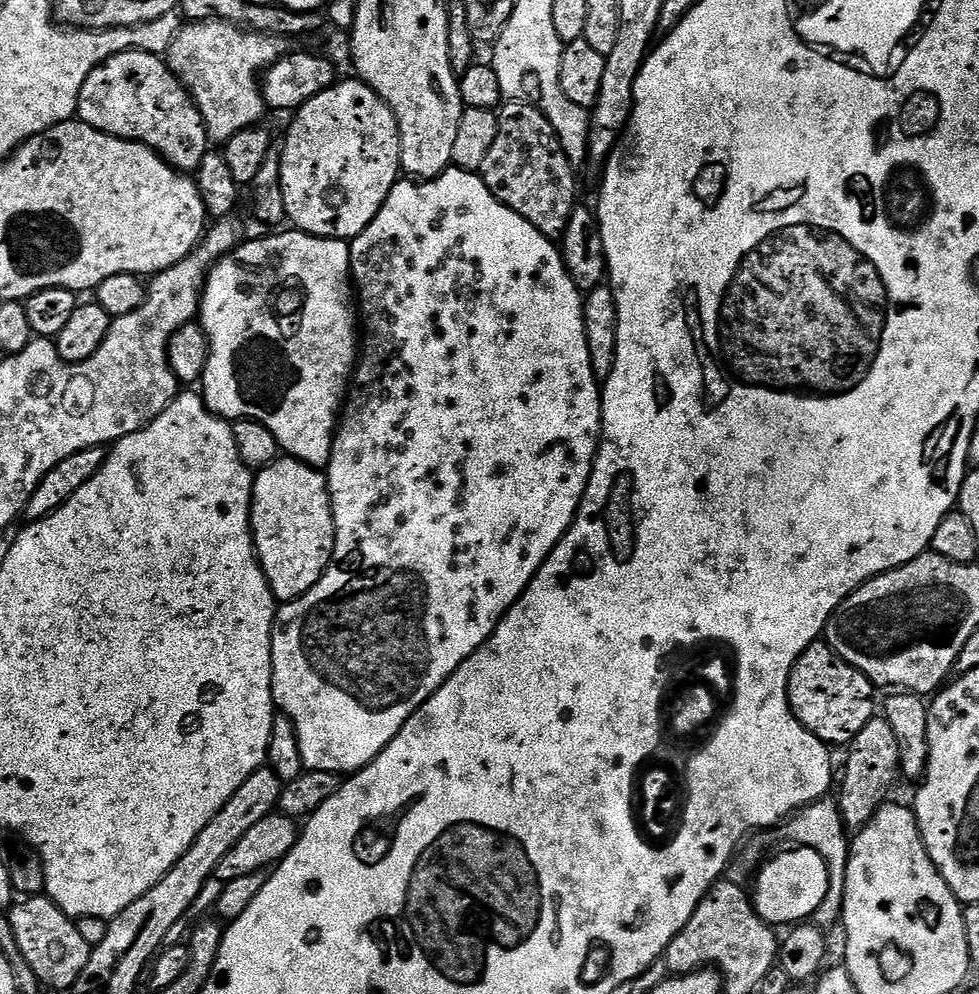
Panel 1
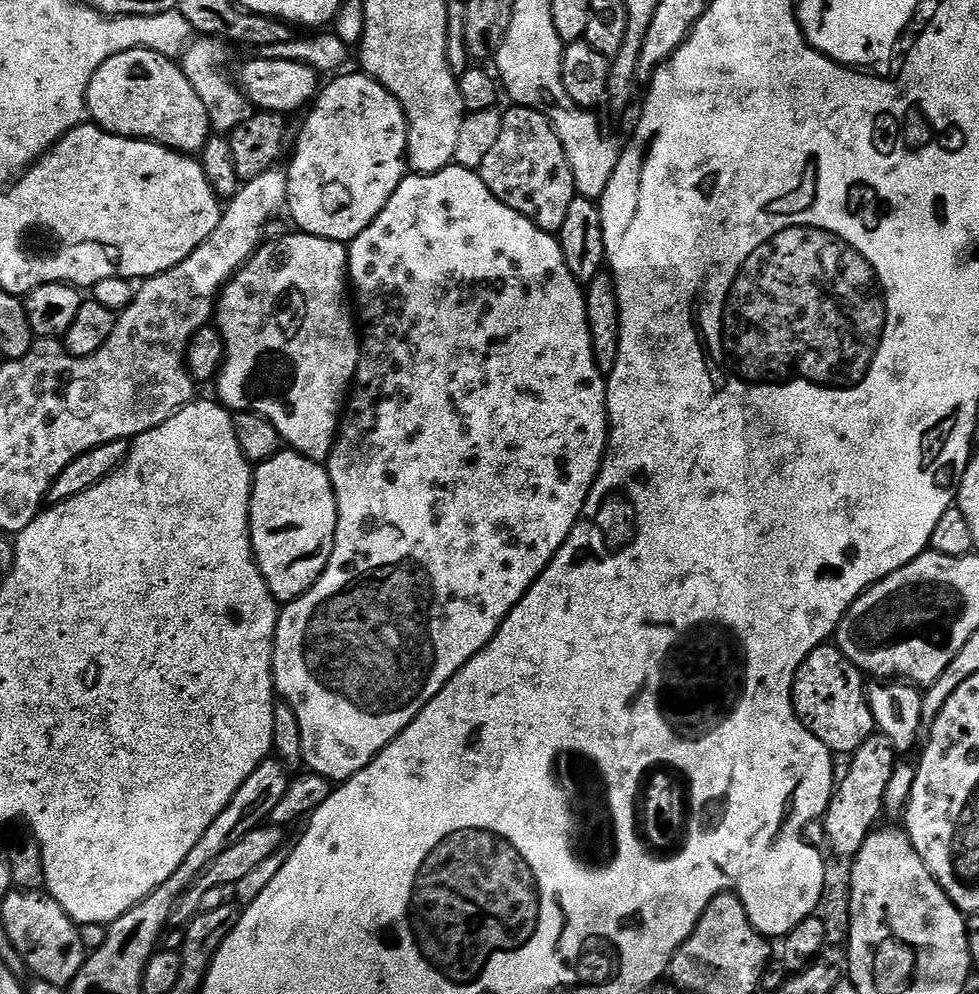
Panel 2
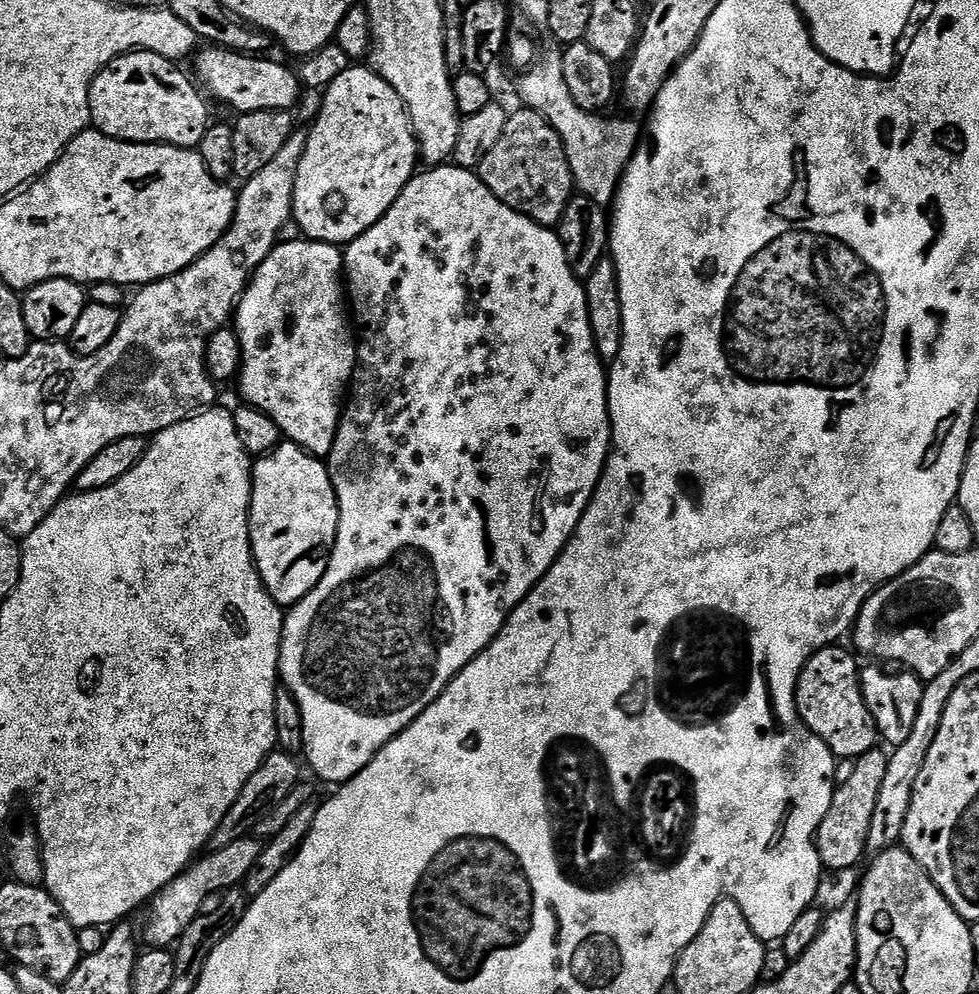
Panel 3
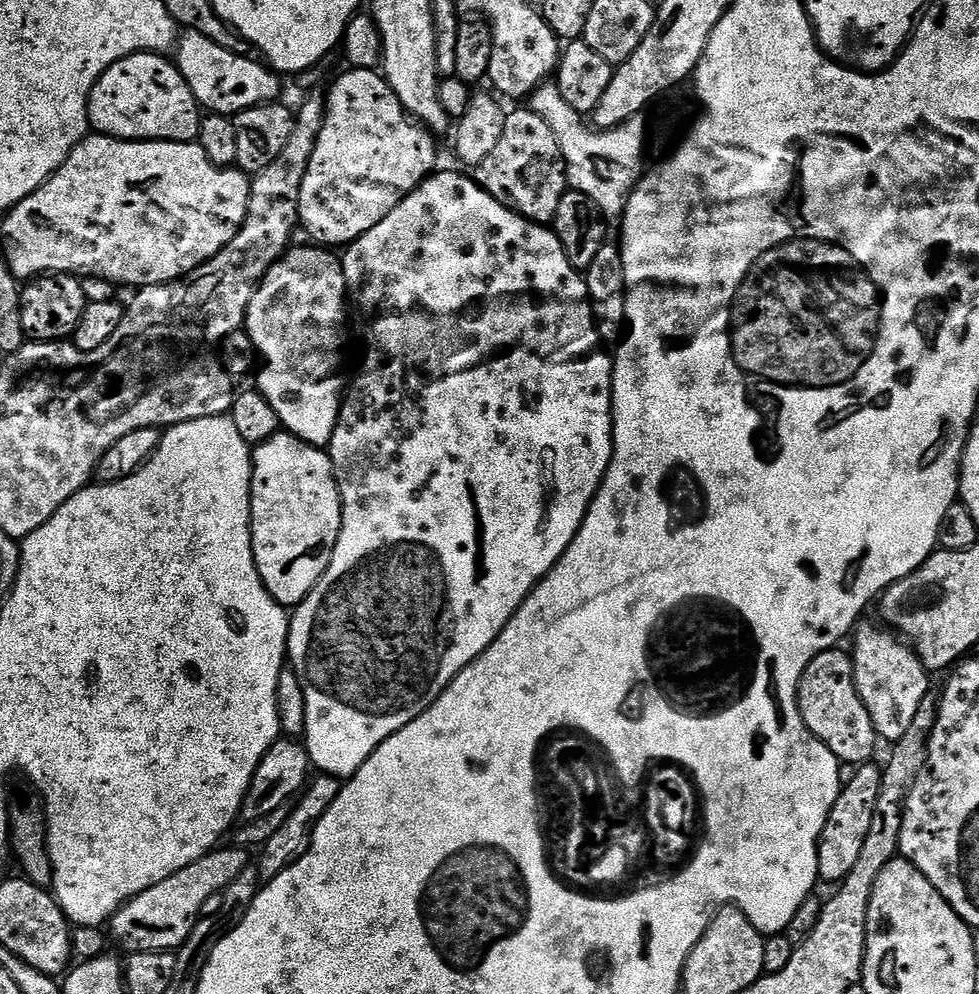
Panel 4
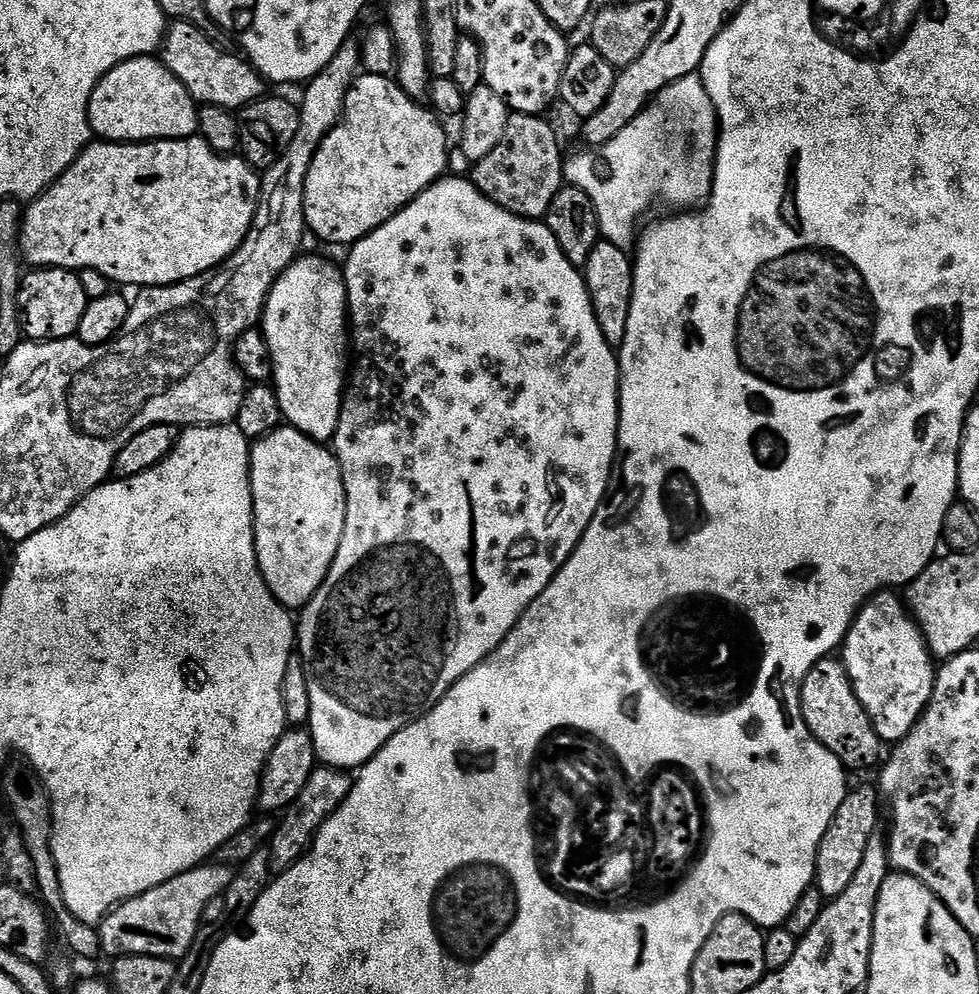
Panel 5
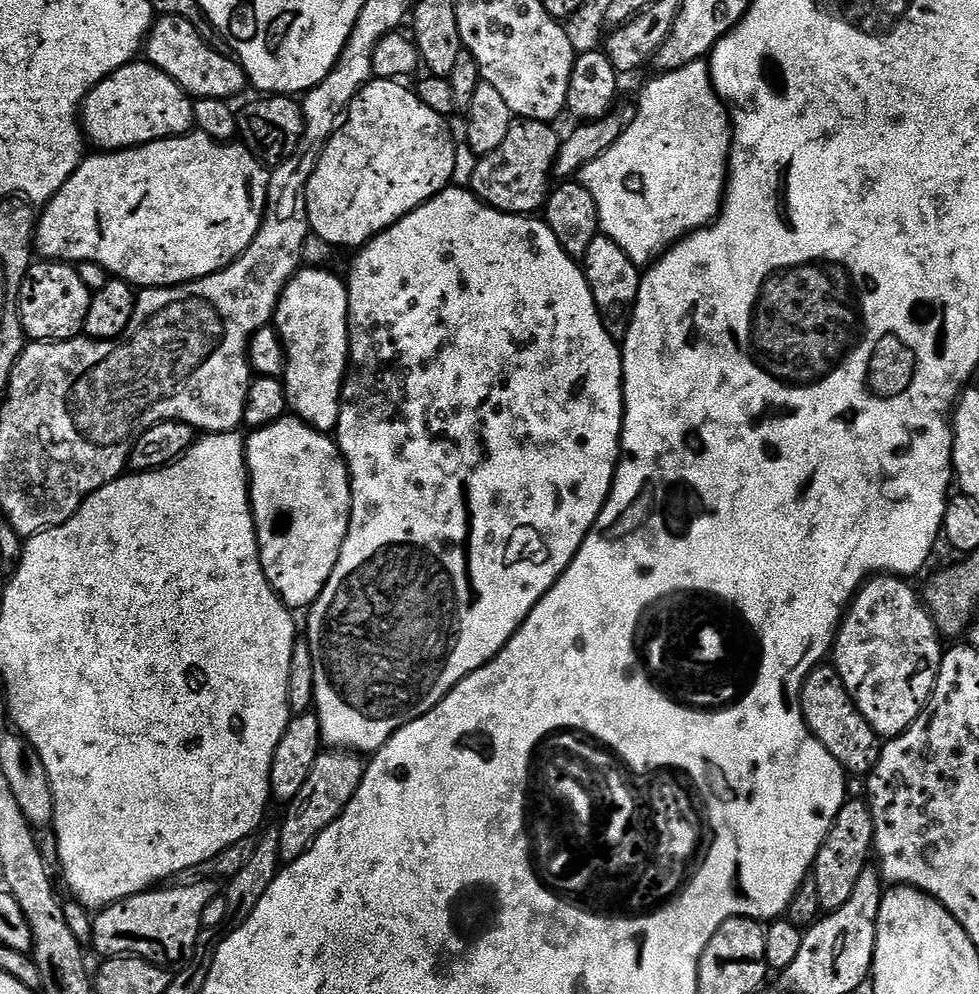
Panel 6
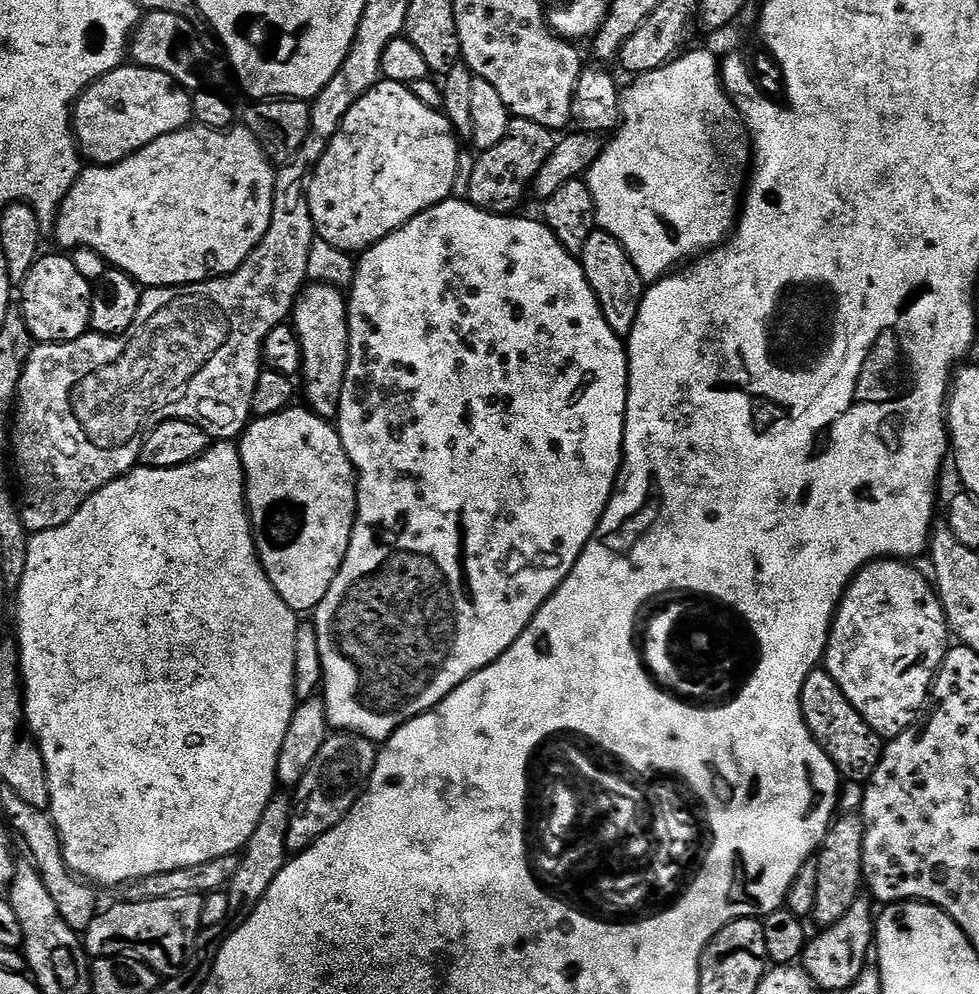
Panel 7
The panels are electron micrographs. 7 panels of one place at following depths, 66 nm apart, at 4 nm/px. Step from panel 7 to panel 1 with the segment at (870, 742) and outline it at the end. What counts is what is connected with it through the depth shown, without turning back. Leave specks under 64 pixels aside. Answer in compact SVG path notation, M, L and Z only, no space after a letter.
M826 642L809 646L794 662L788 679L788 704L792 712L822 741L823 744L847 746L852 739L874 719L878 712L878 700L872 697L874 685L850 662L846 662Z

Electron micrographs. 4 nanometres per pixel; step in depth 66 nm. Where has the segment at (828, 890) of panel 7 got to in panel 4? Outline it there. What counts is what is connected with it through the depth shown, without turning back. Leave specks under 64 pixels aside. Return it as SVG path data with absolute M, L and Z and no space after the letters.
M876 762L859 765L852 777L847 777L841 787L838 798L826 818L826 826L820 835L818 850L819 879L831 886L839 885L840 881L850 874L851 868L856 865L862 845L866 843L866 833L870 830L870 821L874 814L874 806L878 803L878 790L882 786L882 768Z

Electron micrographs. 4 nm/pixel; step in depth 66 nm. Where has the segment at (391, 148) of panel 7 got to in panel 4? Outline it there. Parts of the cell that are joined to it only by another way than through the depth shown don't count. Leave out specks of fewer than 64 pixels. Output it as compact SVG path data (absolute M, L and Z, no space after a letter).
M357 68L344 70L344 73L333 82L332 89L326 92L322 130L318 134L318 142L314 146L310 166L306 166L306 178L302 178L302 186L300 187L299 223L310 233L317 245L336 246L332 244L341 244L341 246L347 246L351 244L353 240L358 239L362 234L366 234L366 230L378 226L378 222L382 222L382 218L386 218L386 214L390 214L390 210L394 210L394 206L398 206L398 202L402 202L402 198L406 198L421 182L427 180L429 176L437 171L436 140L437 137L429 132L423 124L408 115L408 111L404 109L398 98L398 94L394 94L394 90L379 71L371 72L370 70L358 70Z

